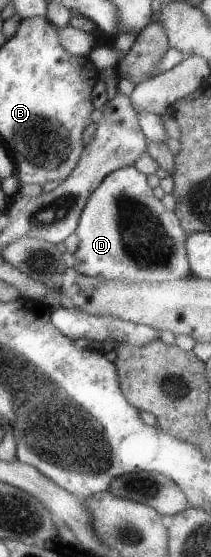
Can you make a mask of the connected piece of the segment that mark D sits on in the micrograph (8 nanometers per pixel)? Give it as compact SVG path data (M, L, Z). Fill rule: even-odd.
M133 164L111 171L101 179L101 183L91 191L81 211L74 234L79 239L79 246L72 254L75 258L73 269L85 277L123 283L161 283L190 276L189 263L183 247L187 236L179 225L179 219L153 196L146 176L139 173Z

